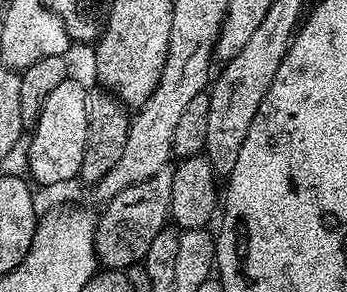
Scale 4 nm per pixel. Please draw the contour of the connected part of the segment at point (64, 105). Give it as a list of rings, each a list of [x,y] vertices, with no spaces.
[[[68,79],[48,95],[38,121],[32,127],[30,150],[26,161],[30,164],[29,176],[42,185],[62,185],[77,178],[84,163],[84,147],[88,143],[88,89],[80,82]]]

